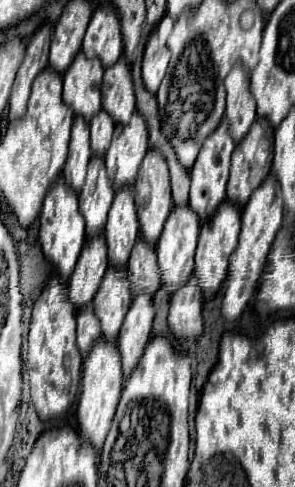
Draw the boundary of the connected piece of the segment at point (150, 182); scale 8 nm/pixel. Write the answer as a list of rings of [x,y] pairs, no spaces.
[[[148,150],[134,184],[134,200],[138,208],[140,234],[154,246],[168,214],[172,212],[170,176],[166,158],[158,150]]]

